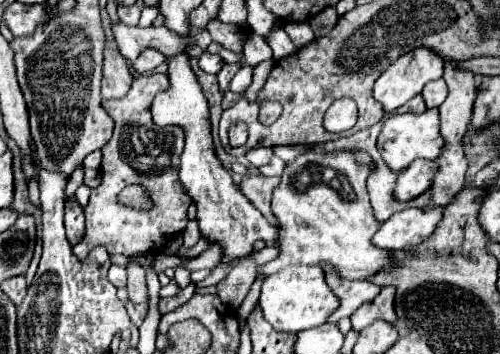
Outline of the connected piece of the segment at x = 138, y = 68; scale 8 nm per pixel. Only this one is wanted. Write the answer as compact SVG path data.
M143 50L141 54L139 54L139 58L135 60L135 62L131 62L131 66L133 66L133 70L137 72L137 74L143 74L143 72L151 72L151 70L155 70L159 64L163 64L165 62L165 56L163 54L159 54L157 50Z

